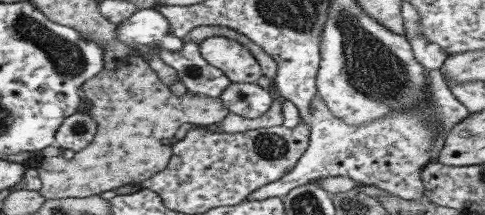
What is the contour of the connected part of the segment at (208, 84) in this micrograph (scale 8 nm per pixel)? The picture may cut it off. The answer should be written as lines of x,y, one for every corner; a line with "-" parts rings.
184,41
184,48
178,52
168,52
160,49
160,58
176,70
179,80
186,86
190,93
196,93
204,97
216,98
231,83
231,80
218,67
206,62
200,54
199,44

